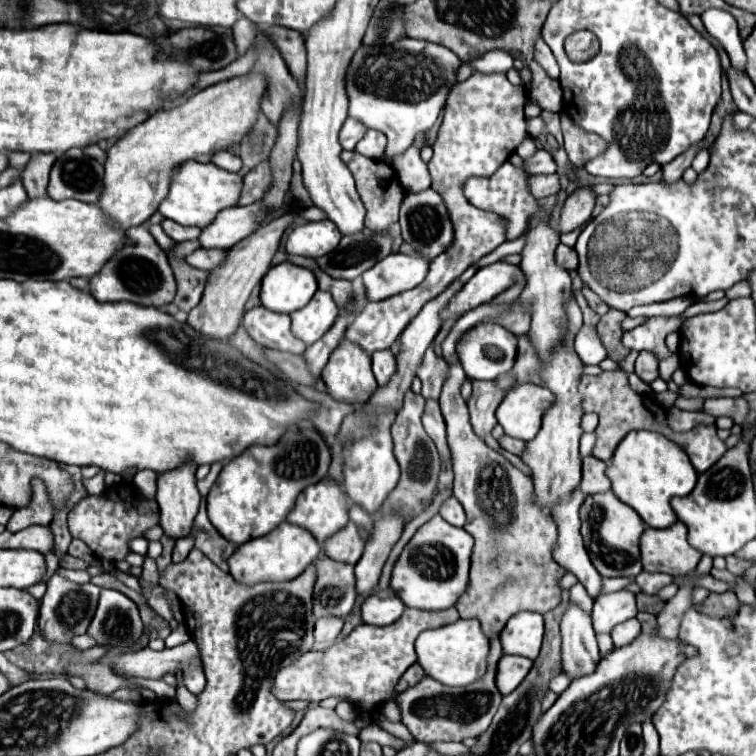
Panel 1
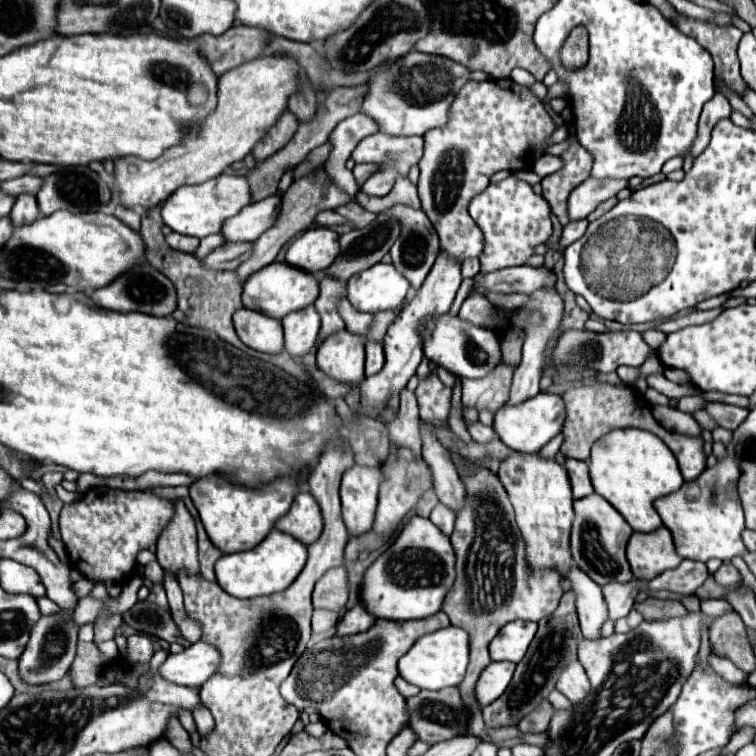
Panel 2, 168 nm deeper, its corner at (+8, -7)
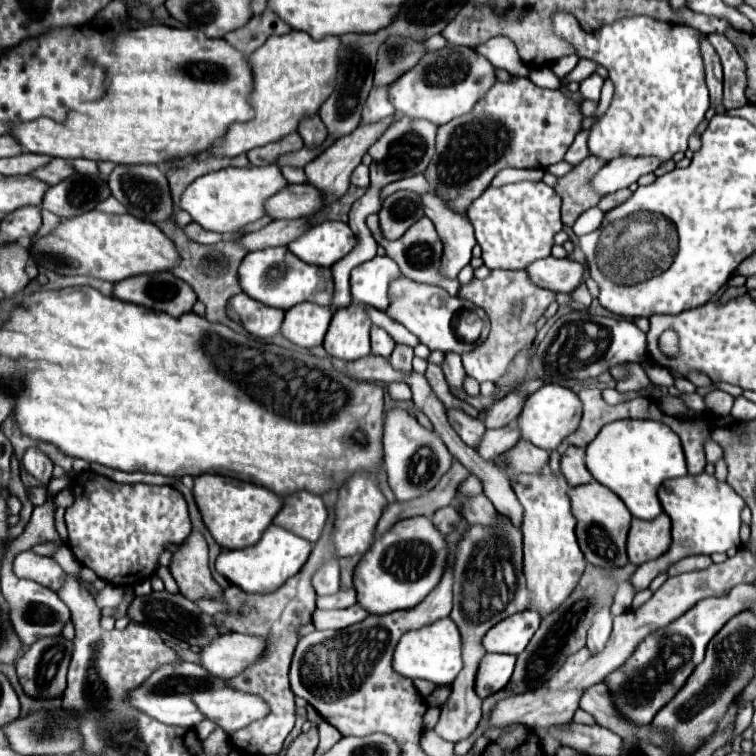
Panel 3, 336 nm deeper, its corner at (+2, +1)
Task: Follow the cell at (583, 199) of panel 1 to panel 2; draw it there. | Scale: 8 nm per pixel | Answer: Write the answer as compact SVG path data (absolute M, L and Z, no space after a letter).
M588 178L576 190L572 190L568 200L570 220L586 218L600 202L616 196L622 188L628 188L628 180L622 178Z

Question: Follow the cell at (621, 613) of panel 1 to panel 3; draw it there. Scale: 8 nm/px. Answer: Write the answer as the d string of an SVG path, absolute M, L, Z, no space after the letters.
M706 472L698 476L682 476L676 480L668 480L660 486L658 498L662 502L664 512L672 520L672 550L668 550L668 556L656 558L652 562L644 562L644 566L638 566L636 572L628 578L630 584L636 588L636 592L642 592L650 586L650 582L666 570L672 562L678 558L686 558L692 554L714 554L714 552L728 552L730 548L738 548L740 542L740 512L746 506L744 500L734 492L728 482L720 482L716 476L710 476Z

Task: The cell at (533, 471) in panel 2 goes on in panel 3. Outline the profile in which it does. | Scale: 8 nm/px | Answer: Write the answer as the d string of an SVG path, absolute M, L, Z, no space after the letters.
M546 466L540 474L518 474L512 480L512 488L524 508L524 576L528 590L532 590L532 608L540 614L550 614L550 610L556 610L568 598L586 568L574 534L576 518L570 510L570 486L560 472L554 474Z

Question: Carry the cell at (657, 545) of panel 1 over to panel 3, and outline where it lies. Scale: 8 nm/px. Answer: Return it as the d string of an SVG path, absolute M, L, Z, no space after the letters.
M666 514L654 520L632 520L628 534L628 558L632 564L640 566L648 560L660 558L672 546L672 524Z

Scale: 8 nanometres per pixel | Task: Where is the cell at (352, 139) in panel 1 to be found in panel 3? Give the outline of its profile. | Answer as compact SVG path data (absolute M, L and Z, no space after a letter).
M372 88L370 96L364 104L360 124L374 124L374 122L380 122L392 114L394 114L394 106L388 102L386 88Z

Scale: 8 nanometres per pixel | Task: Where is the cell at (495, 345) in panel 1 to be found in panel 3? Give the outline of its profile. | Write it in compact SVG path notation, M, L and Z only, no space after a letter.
M400 278L400 280L392 282L390 294L392 294L392 306L388 306L388 310L386 310L390 314L390 318L396 318L400 324L404 324L430 350L440 350L444 354L448 354L448 352L464 354L464 352L472 352L482 342L482 340L466 342L462 336L458 336L456 318L462 310L474 310L476 306L472 302L466 302L458 296L450 296L440 286L418 284L408 278Z

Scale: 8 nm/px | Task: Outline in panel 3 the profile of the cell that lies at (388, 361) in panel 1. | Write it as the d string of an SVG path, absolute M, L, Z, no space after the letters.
M372 326L372 330L370 330L370 338L372 338L372 354L376 354L376 356L384 356L384 358L388 358L388 356L392 354L396 342L394 342L384 330Z

